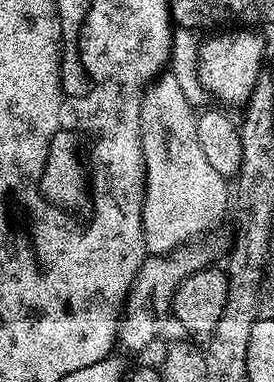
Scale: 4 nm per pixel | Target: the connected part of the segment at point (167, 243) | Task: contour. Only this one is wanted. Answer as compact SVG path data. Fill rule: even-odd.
M169 72L161 73L144 88L140 109L140 139L144 153L143 232L149 255L165 254L187 245L216 227L230 210L230 186L206 160L198 144L197 111L187 102L178 82Z

